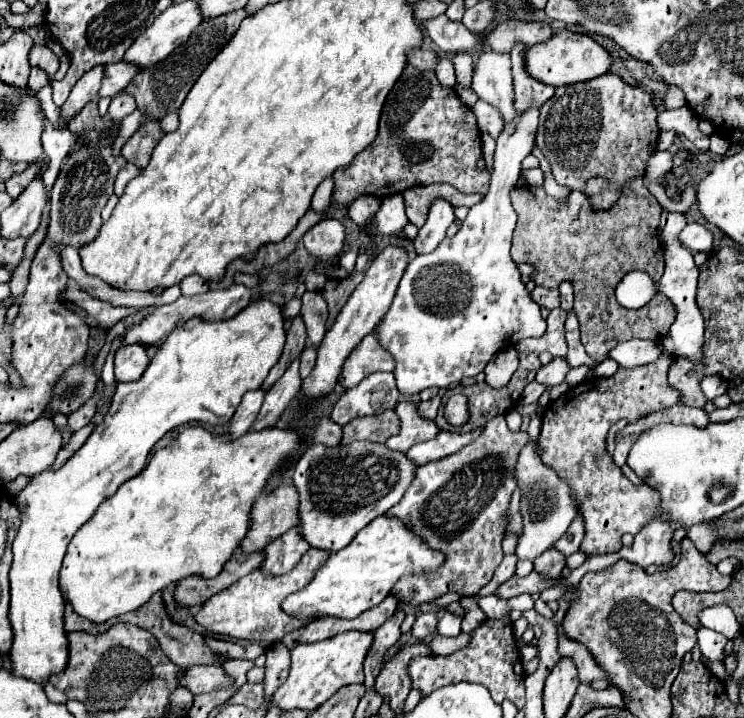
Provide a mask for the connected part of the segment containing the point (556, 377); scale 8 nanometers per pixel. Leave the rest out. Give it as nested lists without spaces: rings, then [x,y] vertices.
[[[553,357],[551,363],[547,365],[541,365],[539,371],[537,371],[537,381],[543,383],[543,385],[559,385],[565,381],[565,375],[571,371],[569,363],[565,357]]]

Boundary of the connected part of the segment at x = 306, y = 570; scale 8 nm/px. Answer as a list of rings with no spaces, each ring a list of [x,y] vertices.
[[[309,549],[301,563],[289,571],[287,575],[265,575],[261,573],[261,569],[245,575],[243,579],[239,579],[237,583],[233,583],[231,587],[223,589],[221,593],[213,595],[203,609],[195,615],[195,621],[201,623],[203,627],[207,627],[213,633],[223,633],[235,639],[245,639],[245,641],[263,641],[267,643],[265,647],[279,643],[287,633],[297,631],[305,625],[309,625],[309,621],[313,621],[311,617],[307,617],[307,621],[299,619],[299,617],[291,617],[287,613],[283,613],[281,603],[287,595],[305,589],[311,581],[311,577],[315,575],[315,569],[319,569],[319,565],[323,565],[323,561],[327,561],[327,555],[331,555],[331,551],[325,549]]]

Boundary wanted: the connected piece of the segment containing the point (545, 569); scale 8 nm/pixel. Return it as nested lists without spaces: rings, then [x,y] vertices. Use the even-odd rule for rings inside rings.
[[[547,549],[535,559],[535,571],[543,577],[559,577],[565,567],[565,555],[557,549]]]

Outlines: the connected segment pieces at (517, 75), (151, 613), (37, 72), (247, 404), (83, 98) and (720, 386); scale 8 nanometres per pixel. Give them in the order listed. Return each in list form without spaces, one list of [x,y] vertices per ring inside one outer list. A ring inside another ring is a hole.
[[[515,45],[515,49],[511,51],[513,85],[515,85],[515,109],[517,111],[531,109],[531,105],[541,107],[555,93],[555,87],[543,85],[543,83],[535,81],[533,77],[527,75],[527,71],[523,67],[523,53],[525,53],[523,45]]]
[[[157,591],[157,593],[149,599],[149,603],[145,603],[141,609],[137,609],[137,611],[133,611],[133,613],[127,613],[127,615],[121,615],[121,617],[117,617],[117,619],[111,619],[113,625],[119,623],[119,621],[133,623],[133,625],[137,625],[137,627],[147,629],[149,633],[153,633],[155,639],[159,641],[163,653],[167,653],[167,657],[169,657],[175,665],[179,665],[179,667],[183,667],[183,669],[193,667],[193,665],[221,665],[221,663],[223,663],[223,659],[219,659],[217,655],[213,655],[213,653],[205,647],[205,643],[203,643],[203,639],[201,639],[199,633],[193,633],[189,627],[179,625],[179,623],[175,623],[175,621],[169,617],[169,613],[167,613],[167,609],[165,609],[165,605],[163,605],[161,591]]]
[[[33,67],[33,69],[31,69],[31,75],[29,75],[29,89],[39,91],[39,89],[45,87],[47,83],[49,83],[49,75],[47,75],[43,69]]]
[[[259,387],[259,389],[255,389],[255,391],[251,391],[251,393],[247,393],[247,395],[243,397],[243,401],[241,401],[241,405],[237,407],[237,411],[235,411],[233,419],[231,419],[231,425],[229,425],[229,433],[231,433],[233,439],[235,439],[235,437],[241,437],[243,433],[249,431],[251,423],[255,421],[257,413],[259,413],[259,409],[261,409],[261,405],[263,405],[265,393],[267,393],[267,391],[265,391],[263,387]]]
[[[95,65],[95,69],[89,69],[71,89],[69,99],[61,105],[61,115],[65,121],[71,121],[75,113],[79,113],[83,109],[83,105],[87,101],[97,99],[99,93],[99,85],[103,81],[103,73],[105,73],[105,65]]]
[[[707,375],[701,381],[701,391],[709,401],[713,401],[715,397],[719,397],[727,391],[727,381],[723,381],[721,377],[715,377],[715,375]]]

